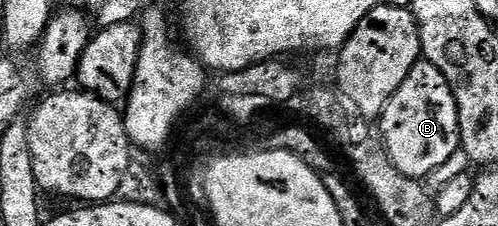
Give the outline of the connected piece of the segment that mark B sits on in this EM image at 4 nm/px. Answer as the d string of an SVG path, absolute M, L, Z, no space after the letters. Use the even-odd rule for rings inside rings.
M425 59L413 65L404 83L385 105L378 124L390 161L405 177L414 180L426 178L461 146L454 92L439 68Z

